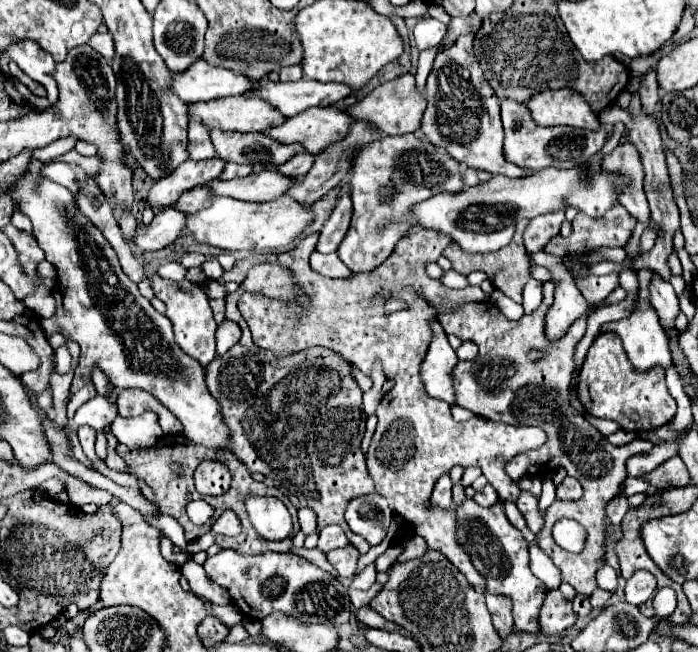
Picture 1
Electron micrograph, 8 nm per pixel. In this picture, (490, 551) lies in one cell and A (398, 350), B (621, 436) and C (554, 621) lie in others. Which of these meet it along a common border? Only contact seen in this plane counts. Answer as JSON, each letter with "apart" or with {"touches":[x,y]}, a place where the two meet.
{"A":{"touches":[466,551]},"B":"apart","C":{"touches":[540,609]}}

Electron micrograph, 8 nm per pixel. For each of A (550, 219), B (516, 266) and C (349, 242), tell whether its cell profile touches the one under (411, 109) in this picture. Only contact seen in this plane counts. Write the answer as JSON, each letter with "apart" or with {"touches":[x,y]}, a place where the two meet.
{"A":"apart","B":"apart","C":{"touches":[399,135]}}

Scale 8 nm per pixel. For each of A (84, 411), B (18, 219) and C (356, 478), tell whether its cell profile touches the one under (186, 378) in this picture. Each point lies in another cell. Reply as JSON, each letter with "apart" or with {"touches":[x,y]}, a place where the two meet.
{"A":{"touches":[80,405]},"B":{"touches":[25,215]},"C":{"touches":[218,406]}}

